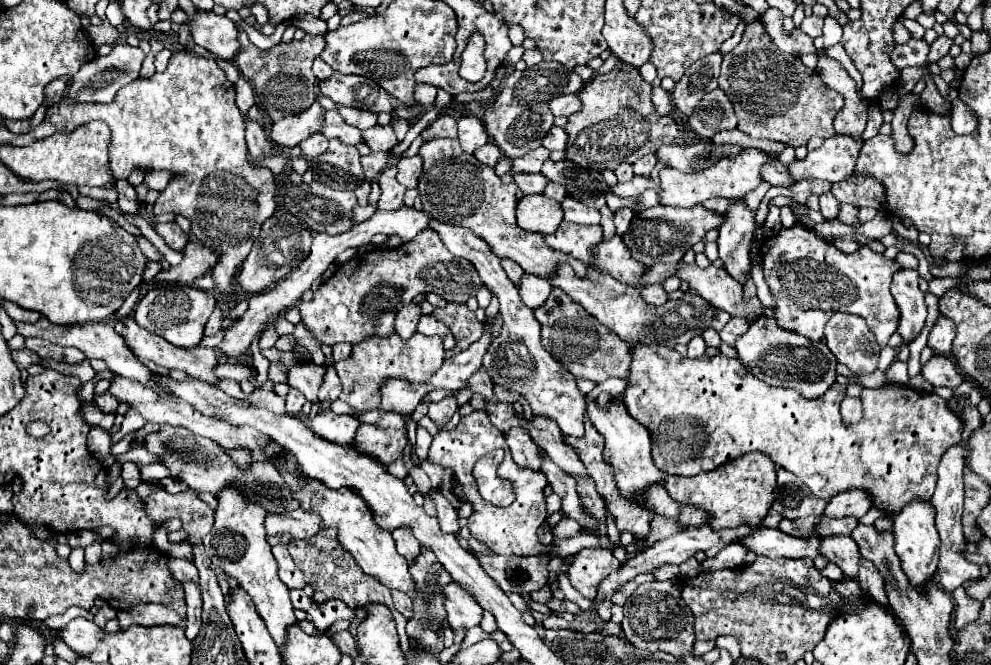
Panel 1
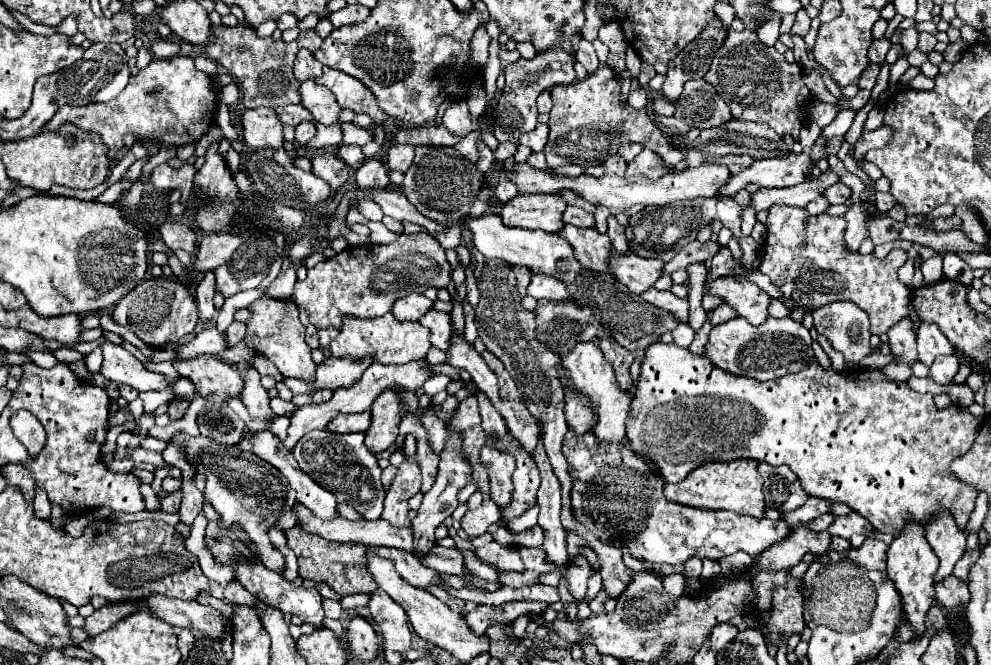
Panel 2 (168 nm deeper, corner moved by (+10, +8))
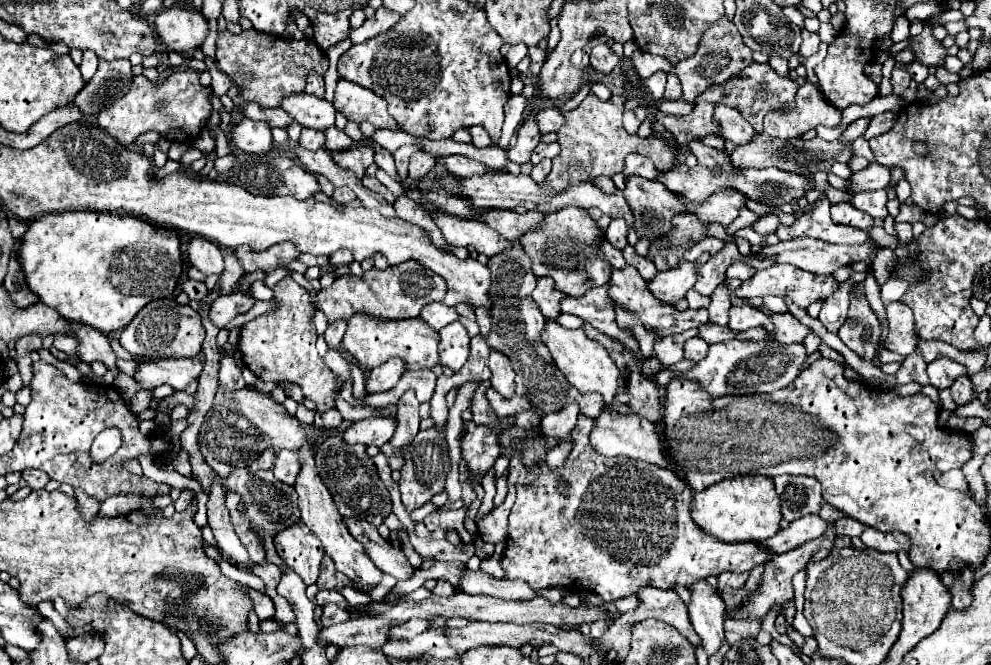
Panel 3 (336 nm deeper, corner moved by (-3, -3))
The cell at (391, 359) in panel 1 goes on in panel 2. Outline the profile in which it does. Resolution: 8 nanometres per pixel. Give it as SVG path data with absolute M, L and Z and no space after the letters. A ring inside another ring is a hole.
M386 313L376 319L358 319L346 315L338 337L330 343L330 353L332 357L366 357L368 353L372 353L382 363L404 365L426 357L430 349L428 335L428 327L416 321L398 321L392 313Z

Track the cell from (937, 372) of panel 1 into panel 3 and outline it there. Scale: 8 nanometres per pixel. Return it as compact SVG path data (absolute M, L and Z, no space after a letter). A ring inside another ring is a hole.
M959 376L953 386L951 386L951 394L953 394L953 400L957 406L961 404L967 404L971 398L975 398L975 392L971 388L971 380L969 376Z

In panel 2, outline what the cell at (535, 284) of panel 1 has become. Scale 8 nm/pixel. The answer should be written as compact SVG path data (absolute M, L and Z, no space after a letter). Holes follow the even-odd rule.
M534 275L528 287L528 295L534 299L550 299L550 301L574 301L568 293L566 283L552 275Z

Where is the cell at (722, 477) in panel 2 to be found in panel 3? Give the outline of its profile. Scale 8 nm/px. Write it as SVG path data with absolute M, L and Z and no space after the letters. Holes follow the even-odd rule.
M735 476L721 480L693 496L691 502L691 518L705 528L711 536L723 542L761 542L779 532L781 512L779 512L779 496L775 492L775 484L767 476Z

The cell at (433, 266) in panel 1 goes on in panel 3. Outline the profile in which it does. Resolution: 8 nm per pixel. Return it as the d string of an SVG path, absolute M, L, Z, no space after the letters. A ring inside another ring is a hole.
M407 260L405 264L389 266L385 270L371 268L361 278L357 276L339 276L329 288L317 294L317 308L325 314L327 324L337 320L349 320L357 312L365 312L375 320L401 320L401 318L415 318L419 316L421 308L429 302L443 300L447 288L445 280L429 268L421 268L417 260Z

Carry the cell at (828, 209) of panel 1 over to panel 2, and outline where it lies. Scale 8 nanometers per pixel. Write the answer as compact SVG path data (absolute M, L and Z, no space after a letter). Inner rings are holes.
M836 183L836 185L832 185L832 187L828 187L828 189L824 191L824 197L826 197L832 205L836 205L836 203L846 203L846 201L852 197L852 189L846 187L844 183Z

